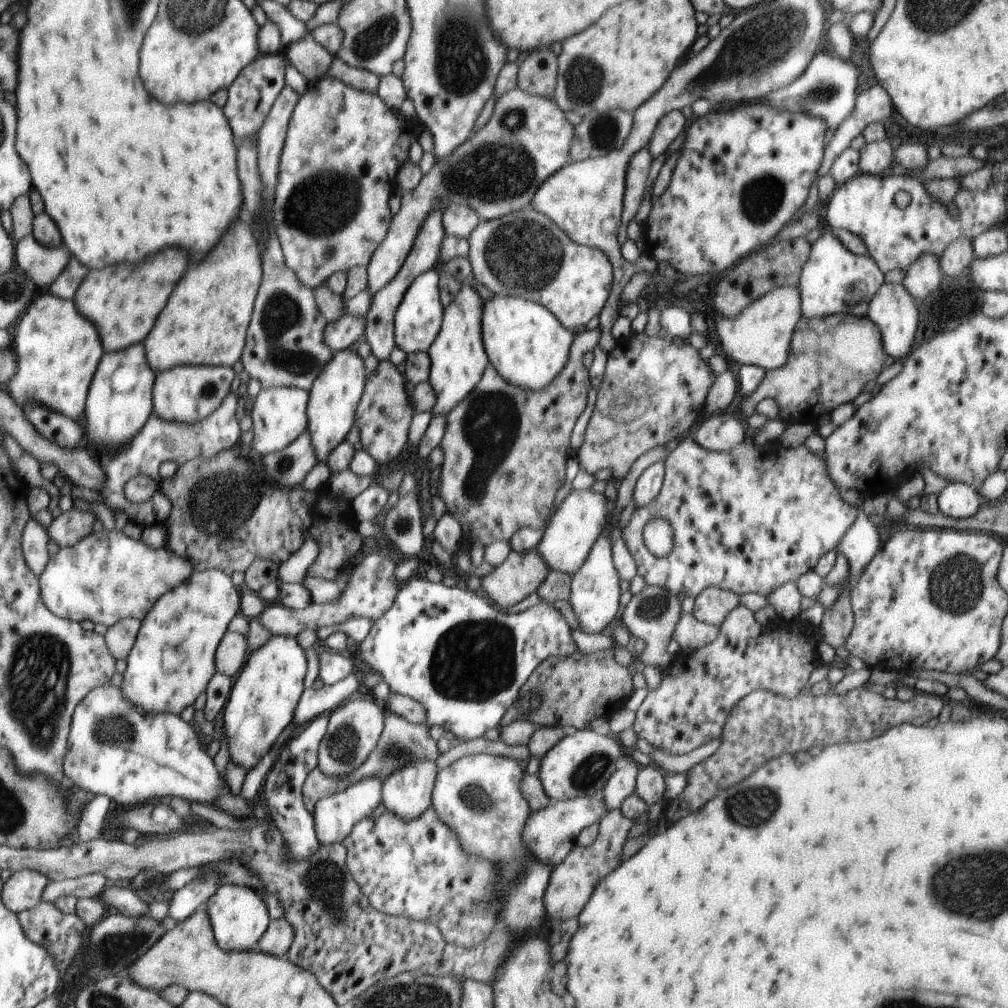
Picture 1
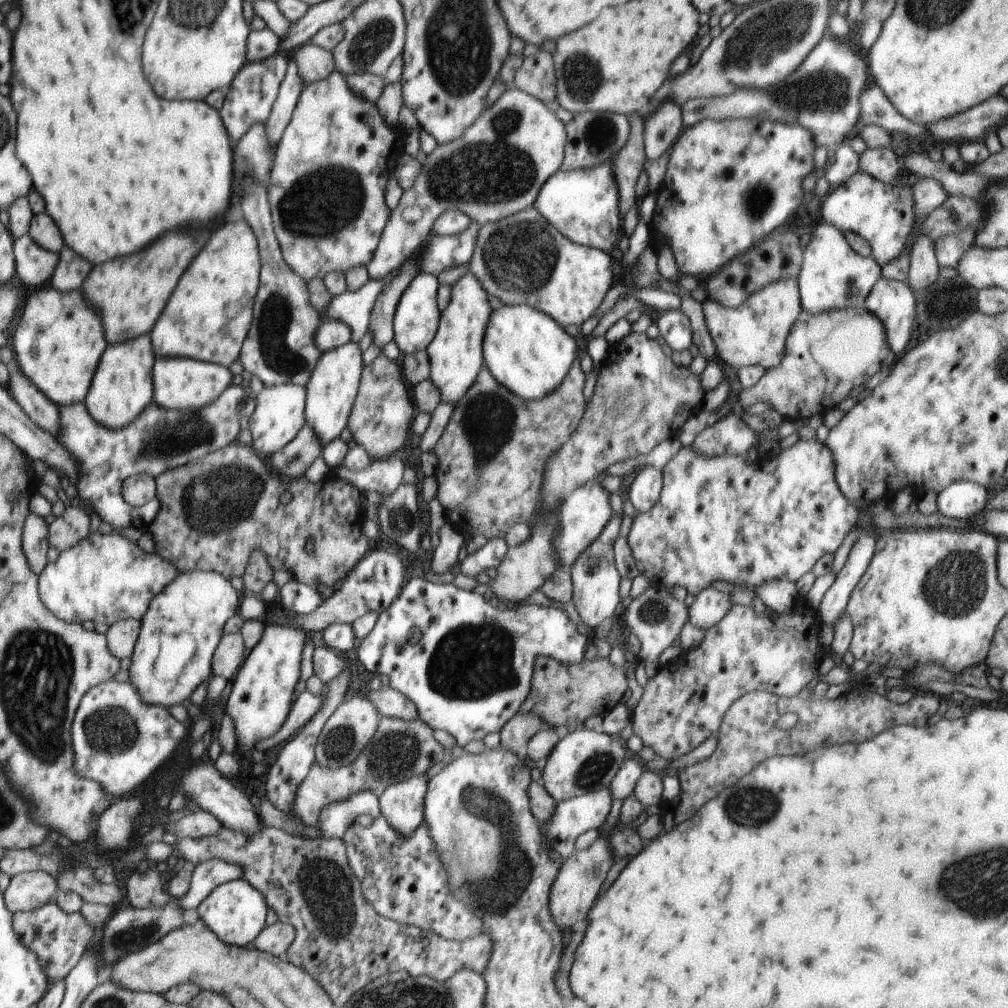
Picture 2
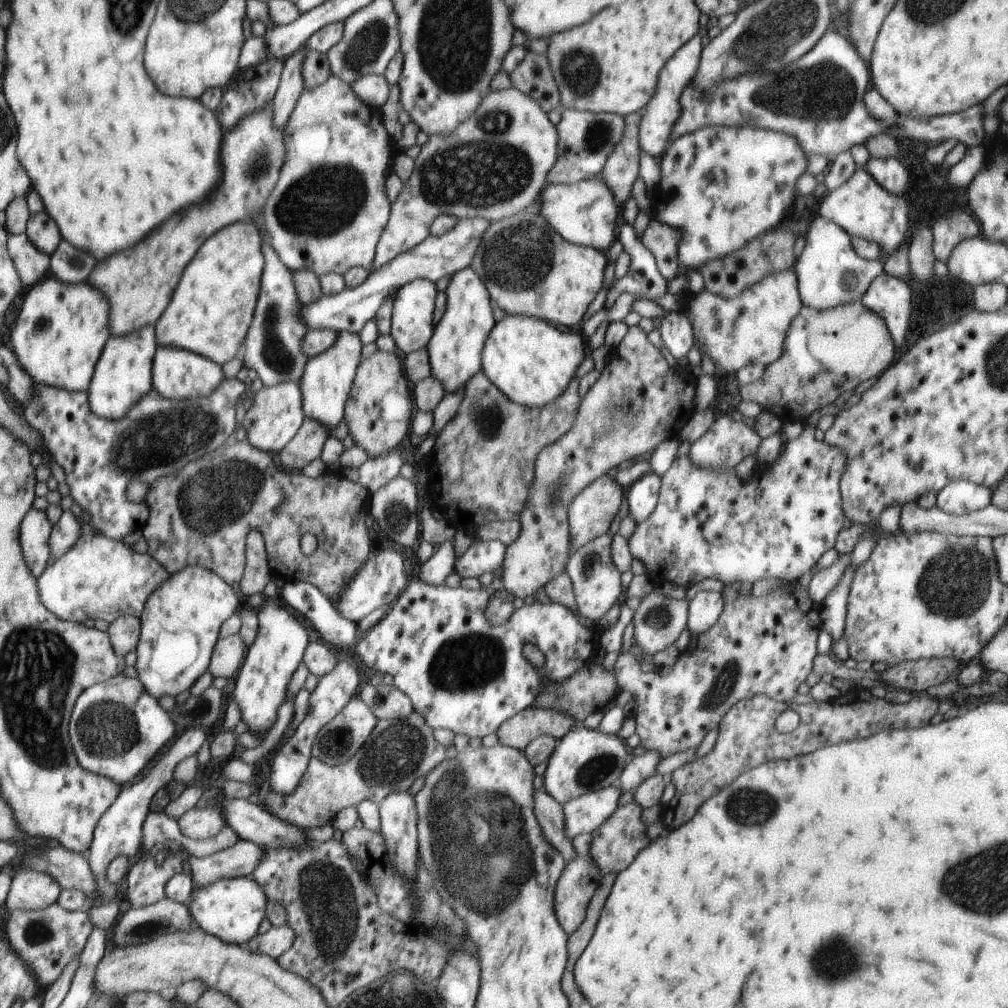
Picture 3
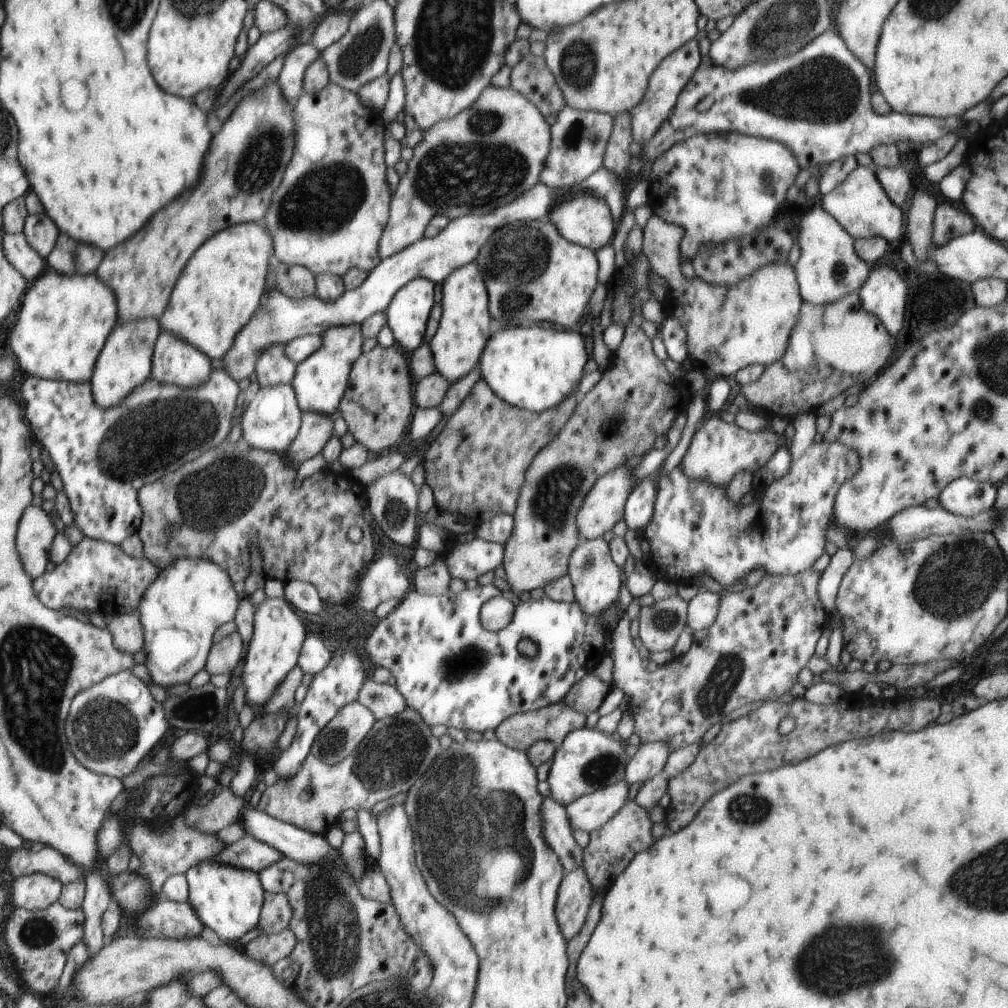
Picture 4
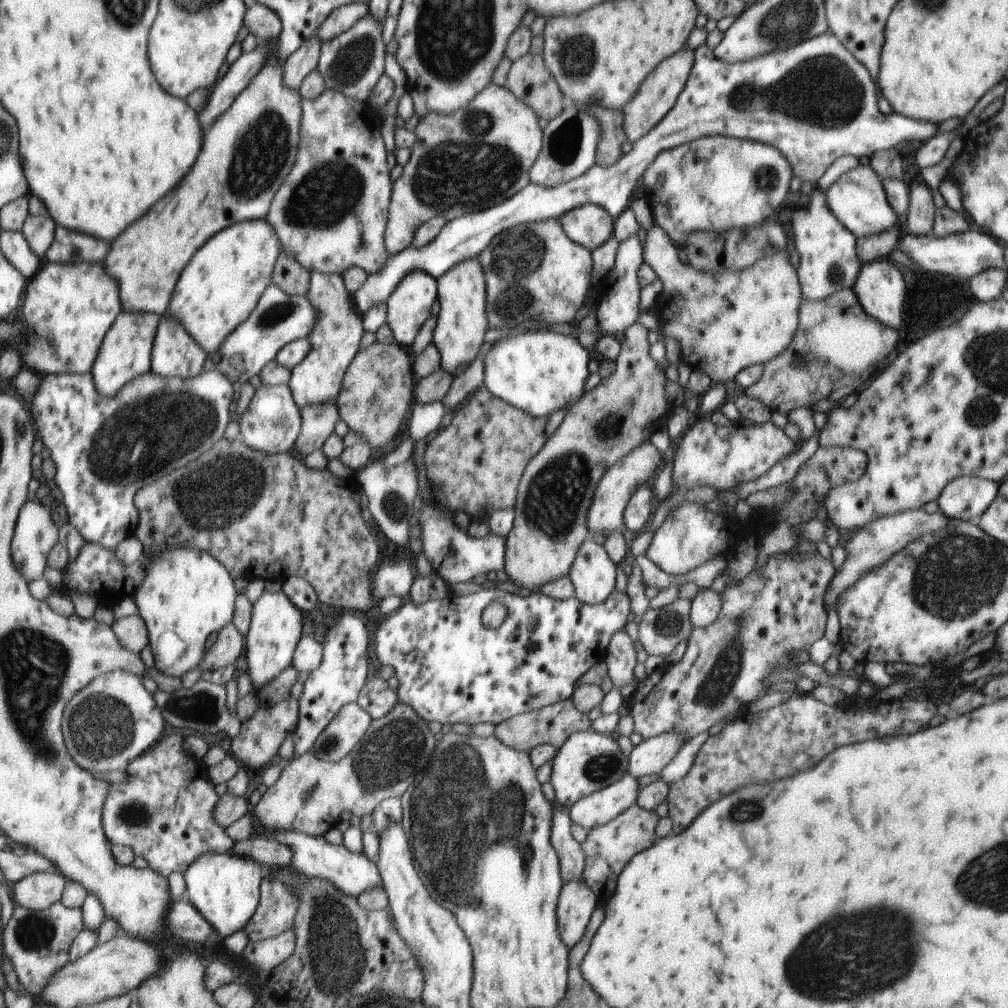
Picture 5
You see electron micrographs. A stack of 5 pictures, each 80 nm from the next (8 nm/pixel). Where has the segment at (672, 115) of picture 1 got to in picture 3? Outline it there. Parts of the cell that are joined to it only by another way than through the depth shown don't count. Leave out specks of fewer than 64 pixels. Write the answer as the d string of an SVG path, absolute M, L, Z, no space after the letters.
M699 35L693 36L685 45L682 45L682 48L678 50L678 54L672 56L664 64L664 68L662 68L660 76L658 76L654 94L643 108L639 122L639 145L641 150L647 152L654 160L658 160L668 146L672 125L679 117L679 112L681 111L679 98L684 87L695 77L702 52L703 47Z

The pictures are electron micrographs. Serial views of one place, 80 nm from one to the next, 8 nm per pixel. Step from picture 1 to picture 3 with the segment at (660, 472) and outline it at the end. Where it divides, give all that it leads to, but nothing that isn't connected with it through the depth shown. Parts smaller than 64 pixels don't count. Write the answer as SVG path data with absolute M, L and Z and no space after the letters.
M649 472L627 488L628 516L636 524L644 522L644 519L654 512L660 487L661 477L654 472Z

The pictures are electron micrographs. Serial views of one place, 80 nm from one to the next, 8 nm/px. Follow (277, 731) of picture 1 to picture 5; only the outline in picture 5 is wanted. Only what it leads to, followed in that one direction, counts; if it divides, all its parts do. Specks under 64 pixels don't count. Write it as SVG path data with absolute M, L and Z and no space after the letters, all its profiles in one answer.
M283 590L263 592L262 596L253 602L251 623L246 633L246 662L255 693L285 668L291 666L296 645L302 636L302 626L304 624L301 610Z

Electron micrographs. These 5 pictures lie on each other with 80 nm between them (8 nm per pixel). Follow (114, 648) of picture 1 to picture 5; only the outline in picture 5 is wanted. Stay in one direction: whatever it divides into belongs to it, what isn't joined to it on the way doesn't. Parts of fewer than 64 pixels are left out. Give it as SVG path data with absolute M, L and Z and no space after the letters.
M140 615L121 617L111 627L117 633L120 644L132 652L140 653L149 644L147 626Z

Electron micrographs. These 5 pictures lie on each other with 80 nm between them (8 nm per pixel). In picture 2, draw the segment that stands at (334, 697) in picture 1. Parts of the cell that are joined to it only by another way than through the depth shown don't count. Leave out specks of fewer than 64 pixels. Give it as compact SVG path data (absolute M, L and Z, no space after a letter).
M324 686L322 694L319 696L315 696L307 690L302 692L292 705L287 719L280 727L280 730L268 738L258 740L254 744L253 749L264 752L268 749L273 749L279 743L282 744L282 742L284 743L286 740L291 739L320 710L326 688L327 686Z

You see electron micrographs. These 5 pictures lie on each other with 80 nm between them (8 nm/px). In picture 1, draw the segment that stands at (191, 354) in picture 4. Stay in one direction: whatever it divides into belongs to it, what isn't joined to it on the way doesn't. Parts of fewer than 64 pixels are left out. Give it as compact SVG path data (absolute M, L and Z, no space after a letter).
M178 365L158 371L153 384L153 411L164 420L195 423L206 418L230 392L234 370L225 366Z

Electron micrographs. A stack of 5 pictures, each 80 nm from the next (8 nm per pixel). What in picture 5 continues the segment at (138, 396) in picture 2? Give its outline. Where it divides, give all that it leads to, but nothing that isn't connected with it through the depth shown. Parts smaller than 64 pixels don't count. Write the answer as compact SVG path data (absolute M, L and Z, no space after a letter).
M122 310L118 313L118 324L110 327L110 336L106 337L106 344L102 343L102 356L98 357L98 364L93 364L93 380L98 388L107 397L117 395L125 384L133 378L146 374L151 370L151 356L154 337L160 316L147 312L139 313Z

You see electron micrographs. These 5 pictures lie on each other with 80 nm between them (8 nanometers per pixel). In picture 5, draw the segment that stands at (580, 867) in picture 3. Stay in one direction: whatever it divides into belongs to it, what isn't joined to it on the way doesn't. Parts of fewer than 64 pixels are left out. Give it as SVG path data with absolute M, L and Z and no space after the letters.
M582 880L563 885L557 904L558 930L569 949L582 940L596 907L595 894Z

